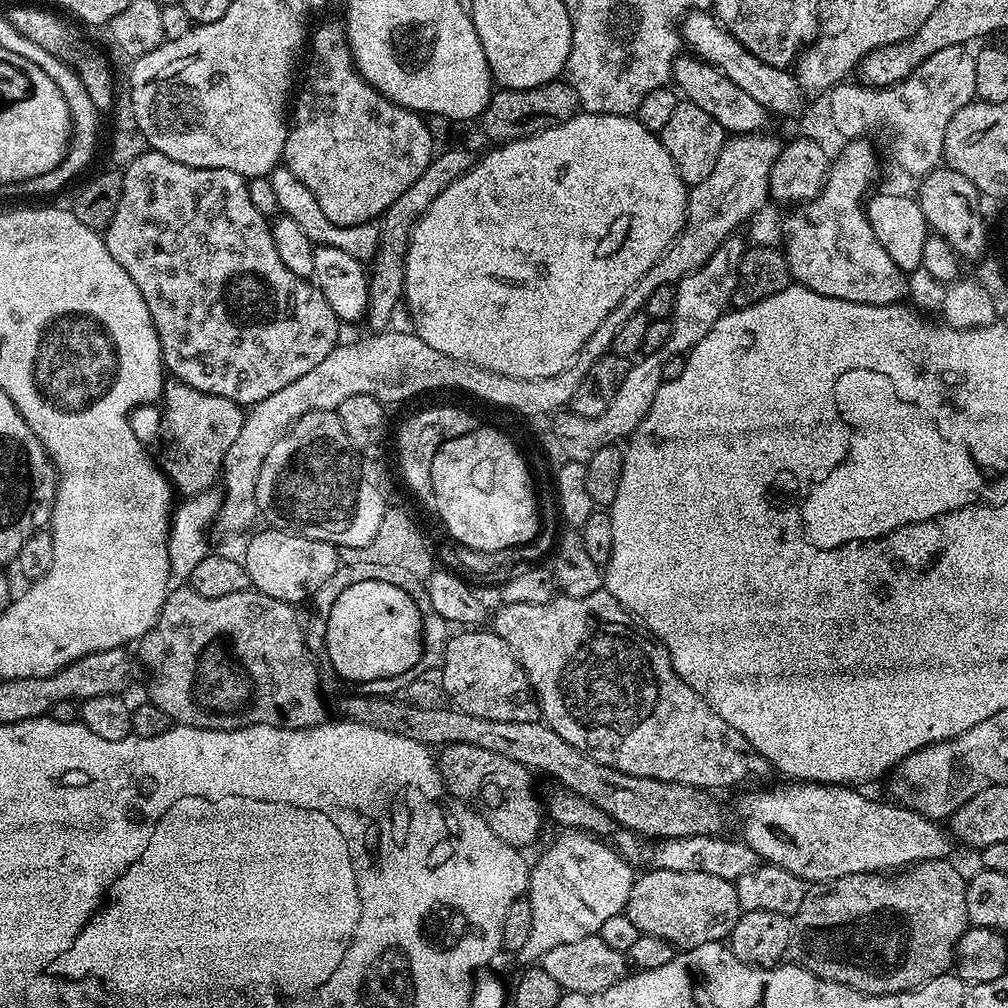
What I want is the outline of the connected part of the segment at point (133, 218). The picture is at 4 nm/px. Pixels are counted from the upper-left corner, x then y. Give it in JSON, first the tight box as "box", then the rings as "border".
{"box":[102,150,342,406],"border":[[[149,150],[141,157],[123,169],[122,175],[122,202],[118,202],[118,211],[114,213],[114,222],[104,229],[102,235],[104,244],[114,254],[114,262],[134,278],[134,286],[138,286],[138,294],[146,302],[146,310],[150,310],[150,318],[156,327],[160,339],[160,348],[164,352],[164,367],[167,375],[174,380],[180,380],[186,386],[194,386],[194,390],[202,390],[206,394],[214,394],[218,398],[230,398],[235,404],[251,406],[270,398],[270,394],[278,394],[278,390],[290,386],[297,378],[302,378],[330,350],[334,350],[341,339],[340,328],[342,322],[330,310],[330,302],[322,298],[311,279],[293,274],[290,269],[278,258],[278,250],[274,246],[272,229],[269,221],[258,214],[254,202],[250,202],[248,180],[239,176],[233,170],[226,169],[195,169],[194,166],[184,165],[168,158],[162,153]]]}

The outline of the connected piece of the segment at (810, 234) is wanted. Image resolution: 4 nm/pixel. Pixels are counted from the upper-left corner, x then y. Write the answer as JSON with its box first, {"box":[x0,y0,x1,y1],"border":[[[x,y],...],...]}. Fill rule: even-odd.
{"box":[782,138,906,306],"border":[[[852,138],[845,143],[848,145],[841,150],[840,157],[831,161],[823,190],[784,220],[782,251],[795,283],[830,298],[886,306],[905,299],[906,284],[900,281],[902,273],[894,258],[874,238],[868,221],[866,197],[876,172],[876,152],[870,141]]]}

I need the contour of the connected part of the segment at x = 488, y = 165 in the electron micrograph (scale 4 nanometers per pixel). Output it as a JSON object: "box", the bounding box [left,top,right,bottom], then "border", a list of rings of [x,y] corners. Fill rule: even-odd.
{"box":[403,111,689,380],"border":[[[581,111],[572,119],[562,122],[550,130],[542,130],[533,136],[527,136],[509,144],[501,144],[493,147],[493,149],[493,152],[486,153],[481,160],[479,157],[473,163],[472,169],[466,174],[462,174],[462,178],[458,178],[458,182],[446,186],[446,190],[442,190],[442,194],[438,194],[438,198],[434,198],[434,202],[428,207],[426,214],[422,214],[422,218],[416,223],[416,229],[412,231],[412,237],[408,239],[408,252],[404,256],[403,303],[406,308],[408,304],[408,312],[412,315],[413,325],[411,324],[411,327],[416,335],[422,338],[422,342],[426,342],[426,346],[432,346],[436,352],[441,352],[442,355],[446,355],[452,360],[461,360],[467,364],[472,364],[476,369],[494,370],[498,374],[506,374],[510,378],[526,378],[527,380],[550,378],[550,374],[558,374],[558,370],[562,370],[575,358],[578,350],[582,350],[586,338],[590,338],[590,334],[594,334],[594,330],[598,330],[602,318],[606,318],[606,314],[610,314],[610,310],[614,310],[614,306],[618,306],[618,302],[622,302],[622,294],[626,294],[626,290],[630,290],[630,286],[634,286],[634,282],[638,282],[638,278],[642,278],[642,274],[646,274],[646,270],[650,270],[650,266],[654,266],[660,261],[661,256],[664,255],[672,241],[679,236],[680,231],[684,229],[684,219],[688,209],[689,185],[685,184],[684,179],[678,174],[670,154],[666,154],[666,150],[662,146],[659,135],[646,130],[646,126],[642,126],[636,121],[635,115],[615,116],[614,114]]]}

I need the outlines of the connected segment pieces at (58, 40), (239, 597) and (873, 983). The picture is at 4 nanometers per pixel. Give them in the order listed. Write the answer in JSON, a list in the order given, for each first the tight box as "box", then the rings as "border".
[{"box":[6,4,116,114],"border":[[[16,4],[12,9],[7,9],[6,15],[14,30],[18,30],[18,34],[30,38],[30,42],[35,42],[39,48],[54,54],[54,58],[66,62],[66,66],[70,66],[70,70],[74,70],[74,74],[82,78],[82,86],[86,86],[86,94],[90,94],[90,99],[101,114],[113,111],[116,102],[116,78],[113,65],[110,60],[108,64],[107,58],[102,54],[104,52],[92,40],[90,42],[84,37],[85,29],[79,23],[73,22],[67,15],[51,7],[35,8],[32,4]]]},{"box":[139,586,325,730],"border":[[[191,586],[184,588],[173,587],[168,593],[166,602],[162,606],[156,624],[139,641],[140,660],[148,671],[147,699],[160,710],[164,710],[172,722],[177,725],[185,724],[206,730],[238,730],[249,728],[255,724],[265,724],[275,728],[313,728],[325,723],[324,700],[320,697],[320,676],[308,657],[308,648],[304,645],[304,632],[300,629],[300,620],[296,617],[297,609],[291,604],[282,602],[278,598],[270,598],[266,594],[249,590],[238,594],[225,594],[222,598],[202,598]]]},{"box":[791,858,970,996],"border":[[[948,858],[927,860],[891,874],[846,874],[842,878],[812,884],[792,920],[791,951],[795,963],[823,980],[845,984],[870,996],[913,992],[926,982],[945,975],[953,967],[956,943],[970,926],[966,914],[966,876],[952,862]]]}]

